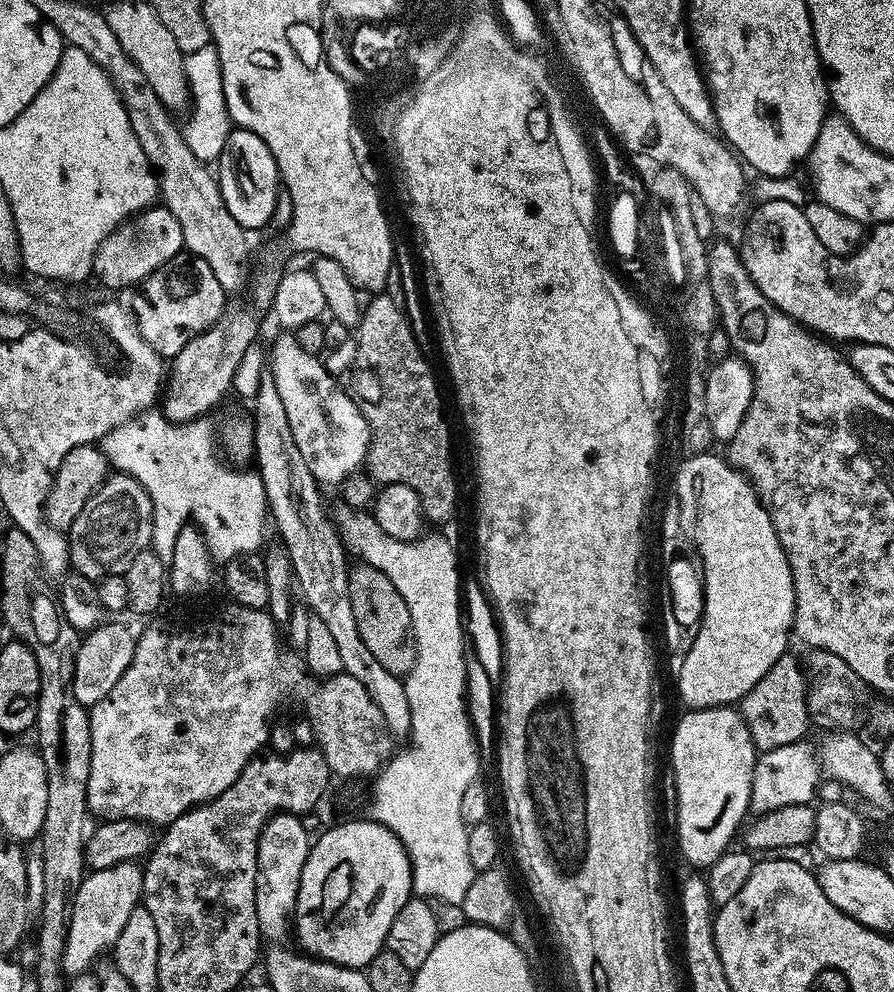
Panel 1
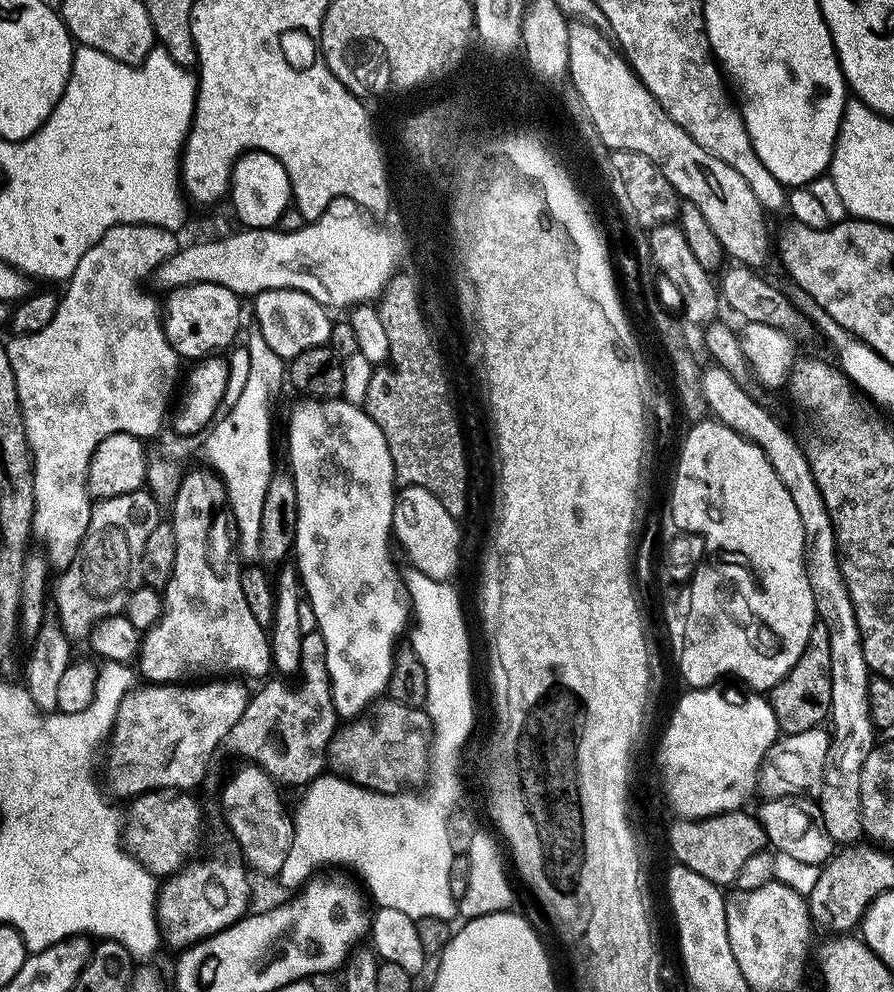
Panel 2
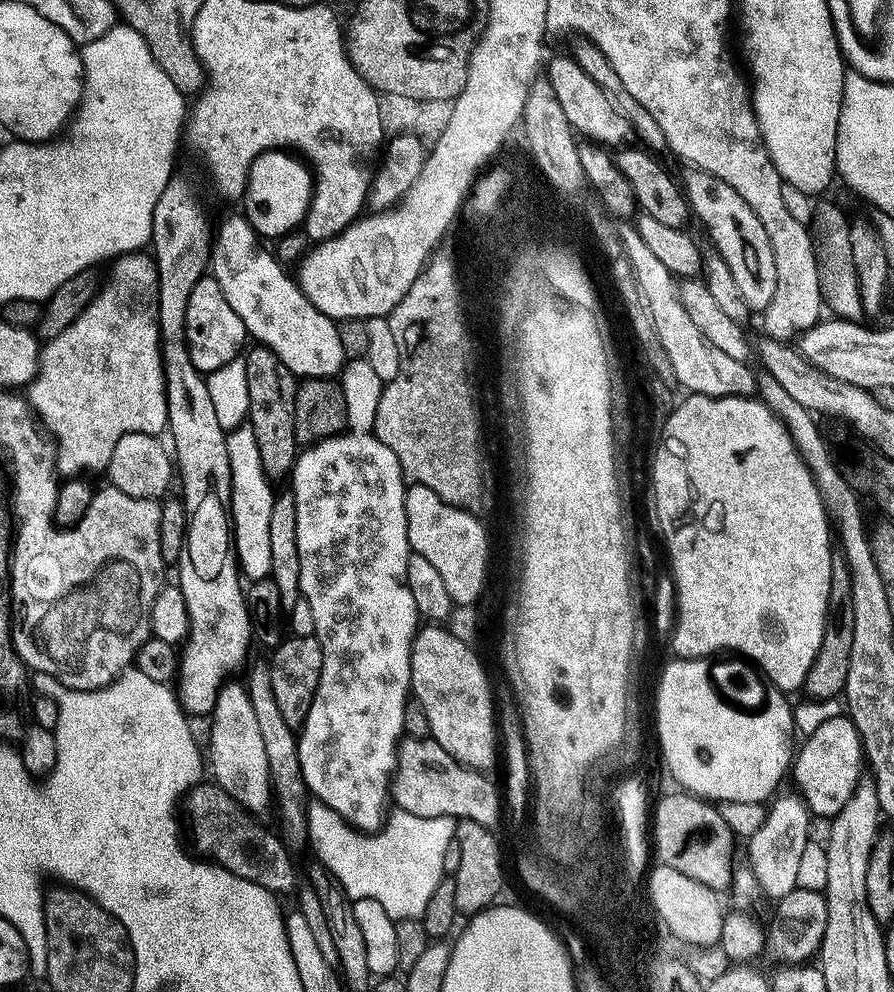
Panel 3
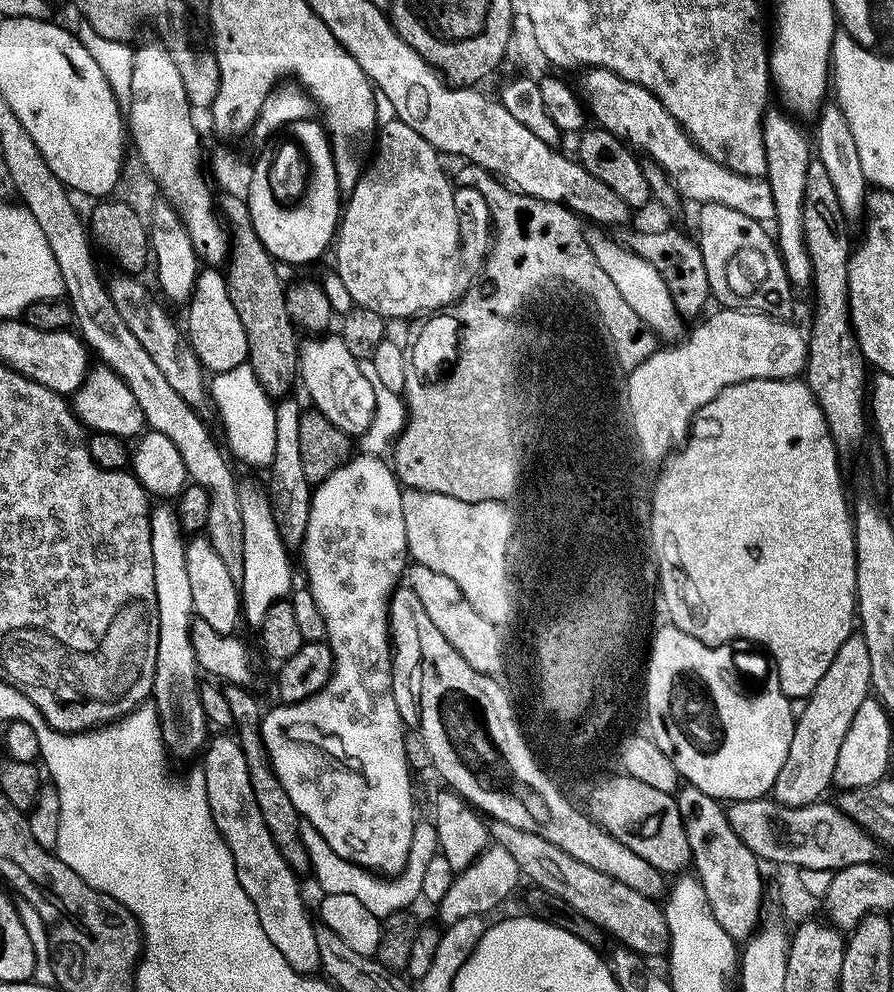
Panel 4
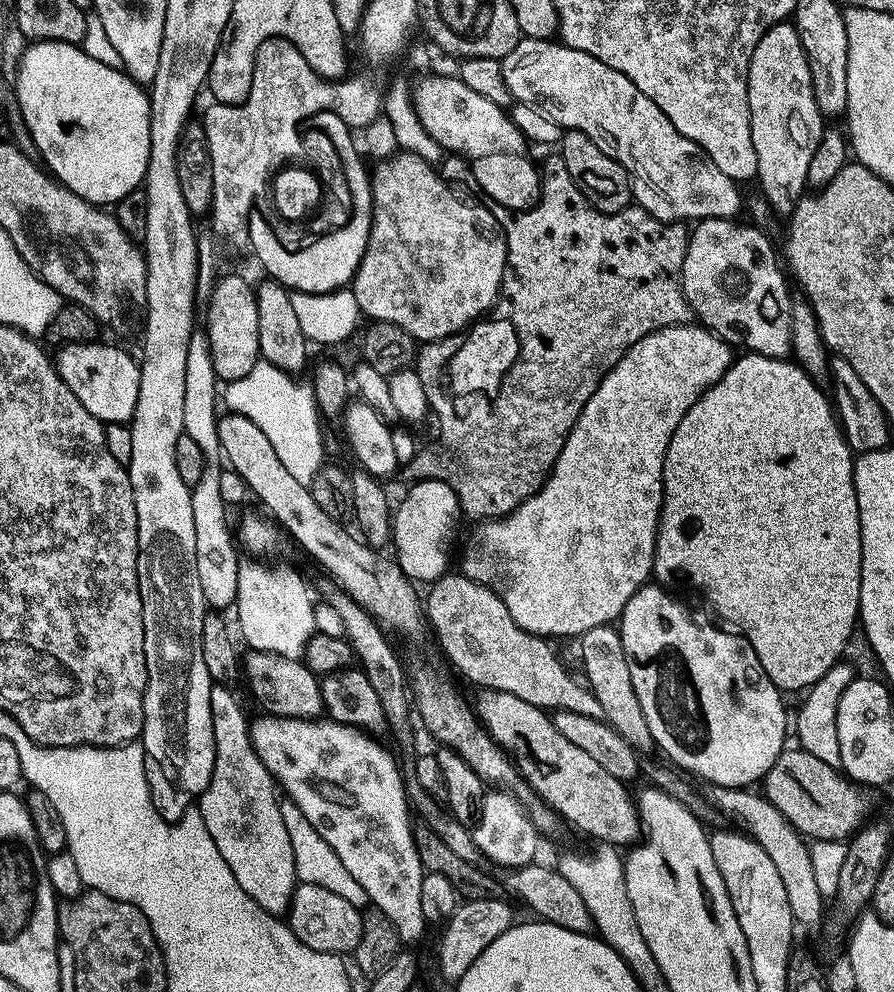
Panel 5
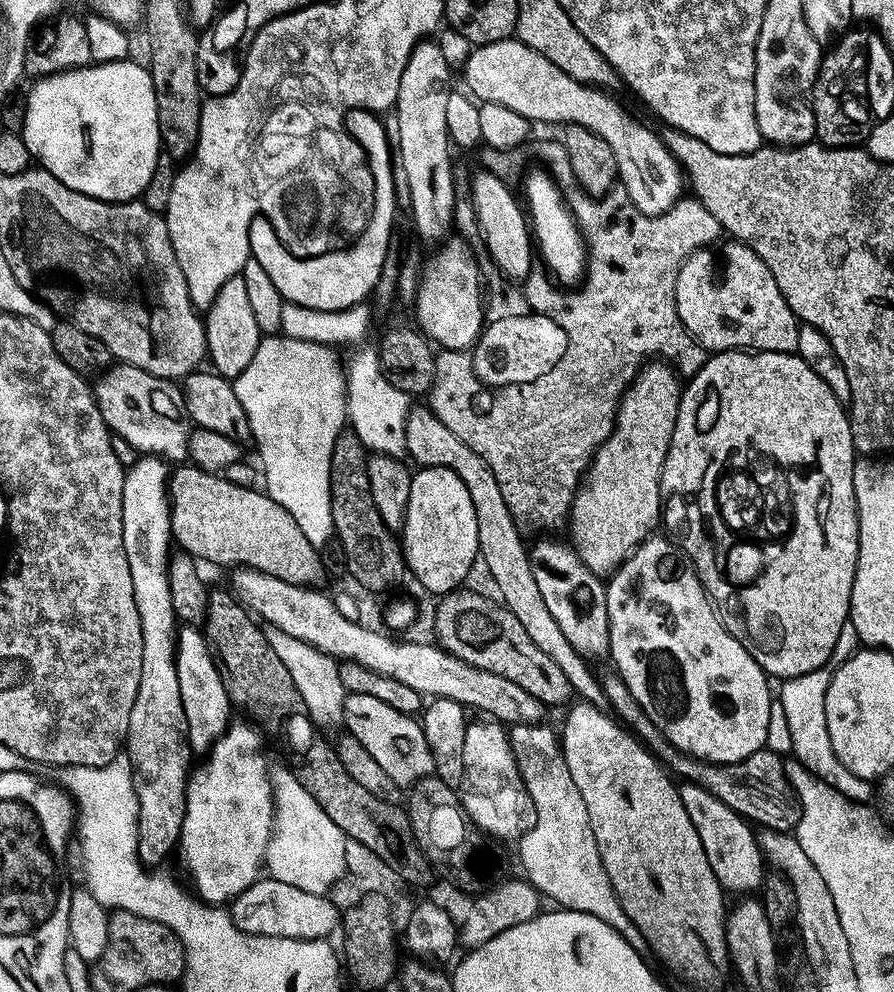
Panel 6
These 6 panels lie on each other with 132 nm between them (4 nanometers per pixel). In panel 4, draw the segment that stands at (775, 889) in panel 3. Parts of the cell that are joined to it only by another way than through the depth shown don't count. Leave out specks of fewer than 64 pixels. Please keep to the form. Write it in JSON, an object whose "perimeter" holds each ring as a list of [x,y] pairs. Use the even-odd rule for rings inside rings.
{"perimeter":[[[854,632],[838,652],[830,669],[818,686],[812,691],[805,703],[804,712],[801,711],[795,728],[794,740],[790,746],[790,755],[786,760],[786,766],[778,776],[772,791],[773,801],[784,808],[802,808],[821,801],[828,788],[833,785],[834,770],[837,769],[838,753],[842,748],[842,742],[849,732],[858,710],[864,705],[872,694],[873,670],[870,663],[870,650],[864,640],[863,633]]]}

